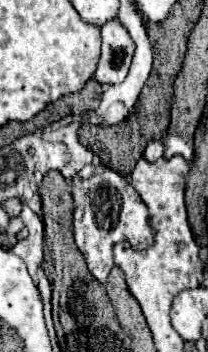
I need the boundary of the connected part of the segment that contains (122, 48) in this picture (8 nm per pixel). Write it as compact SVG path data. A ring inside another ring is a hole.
M117 18L101 26L101 38L101 58L93 80L99 84L121 84L131 64L133 40Z

